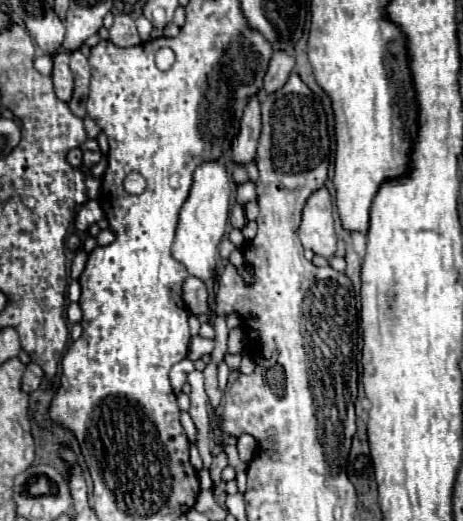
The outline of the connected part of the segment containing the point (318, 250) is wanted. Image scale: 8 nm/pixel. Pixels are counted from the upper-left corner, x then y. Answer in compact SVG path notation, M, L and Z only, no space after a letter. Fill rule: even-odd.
M326 187L318 189L306 203L302 213L302 223L298 229L300 241L306 249L312 249L314 255L324 259L334 259L336 255L336 231L332 217L332 199Z

